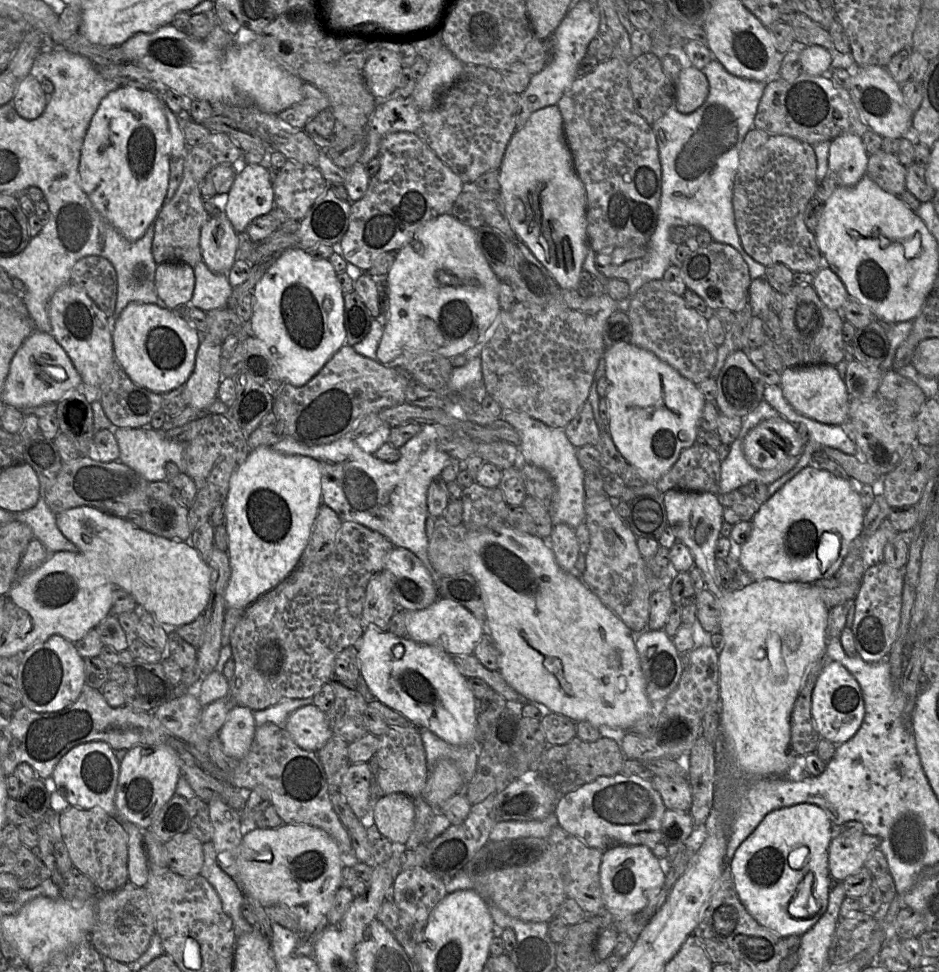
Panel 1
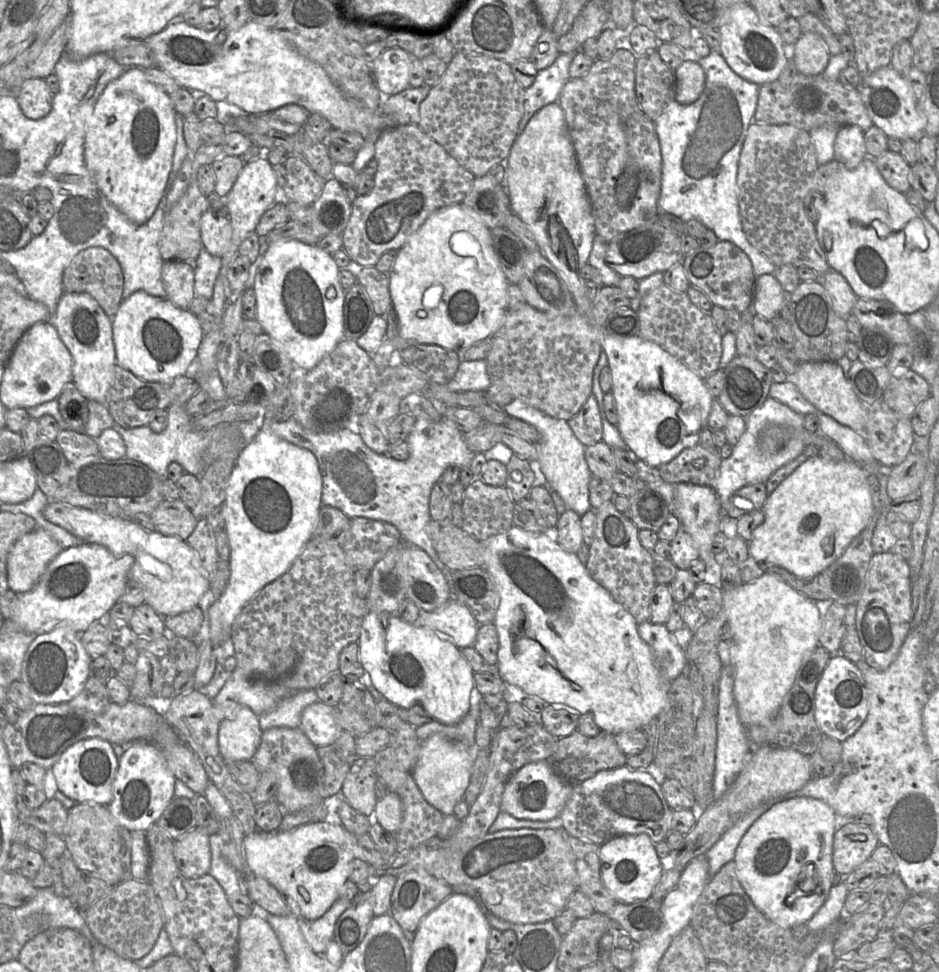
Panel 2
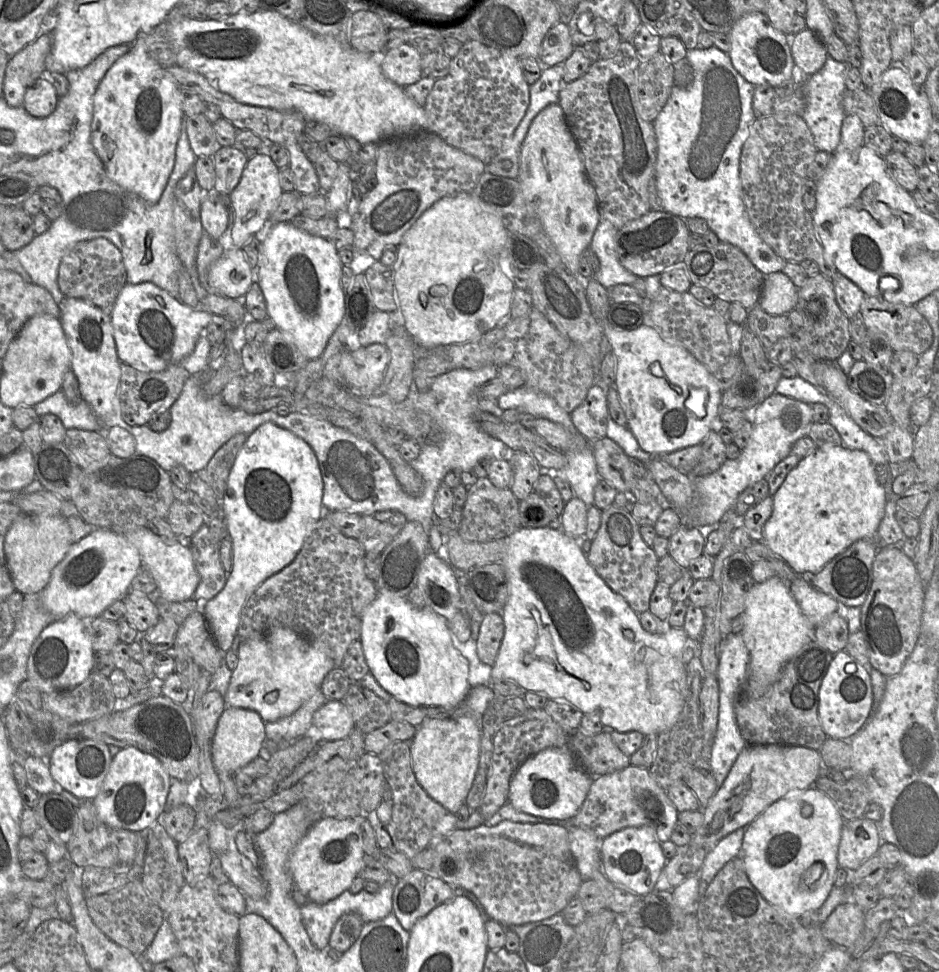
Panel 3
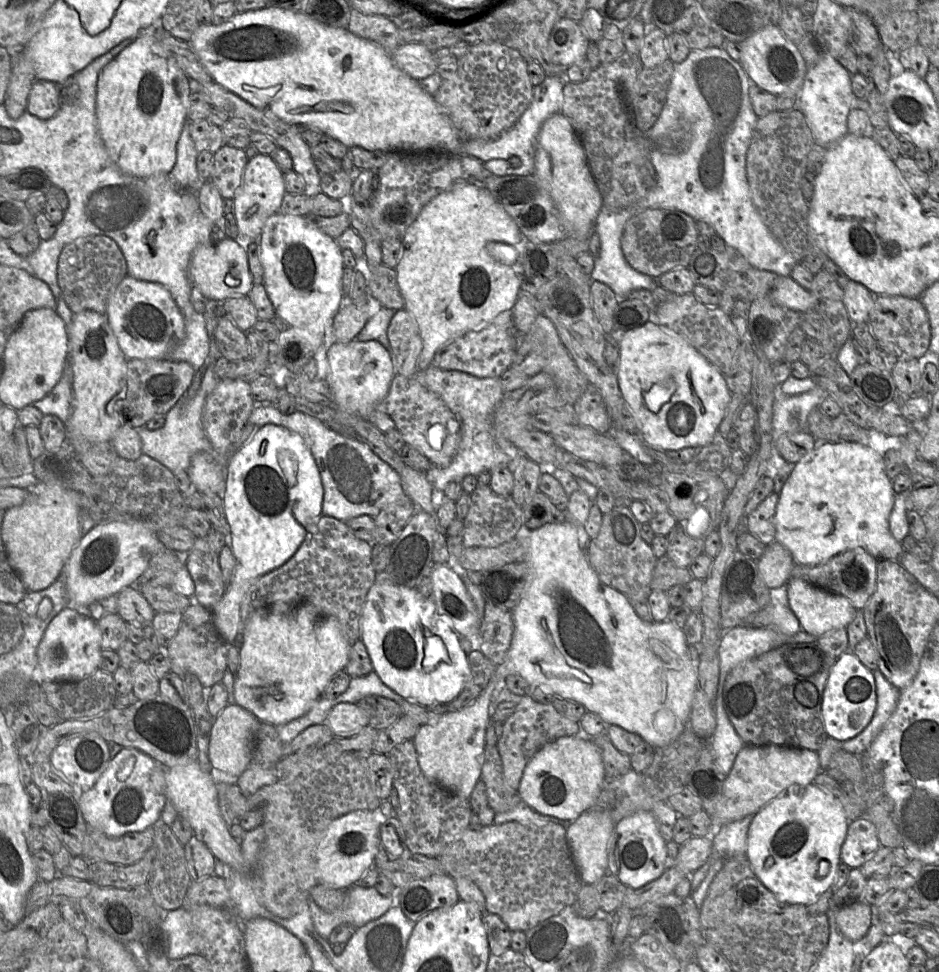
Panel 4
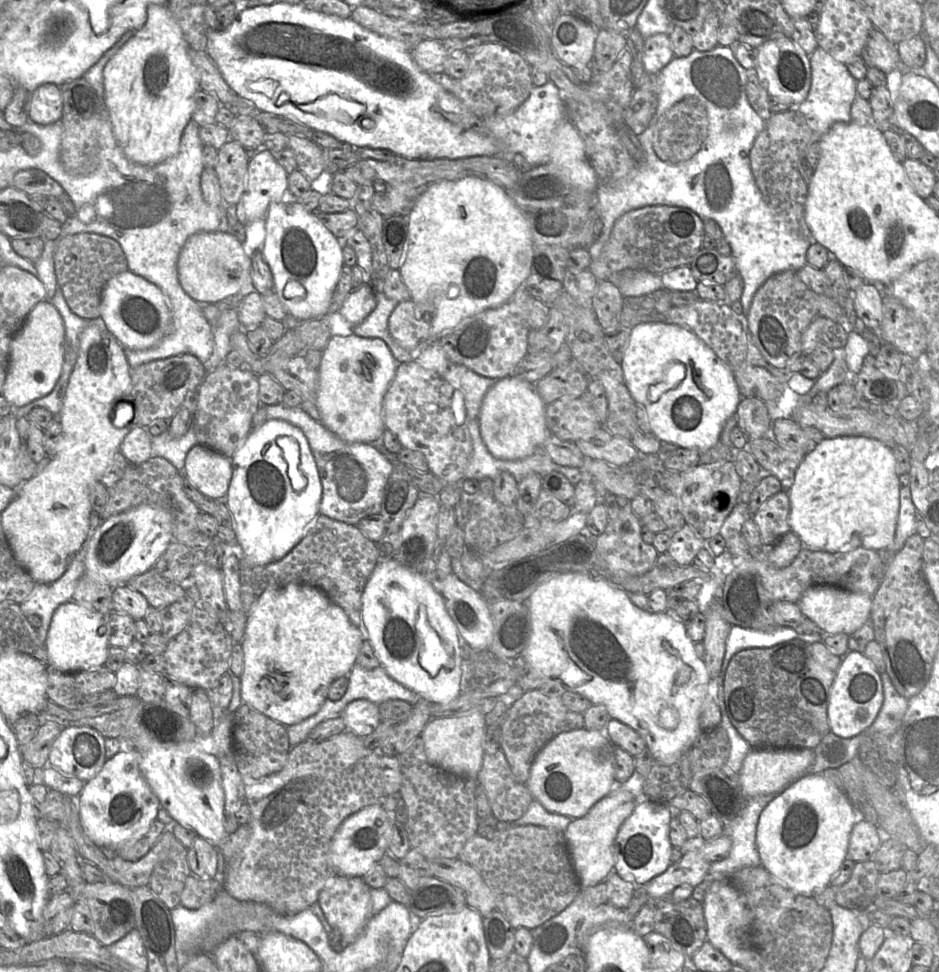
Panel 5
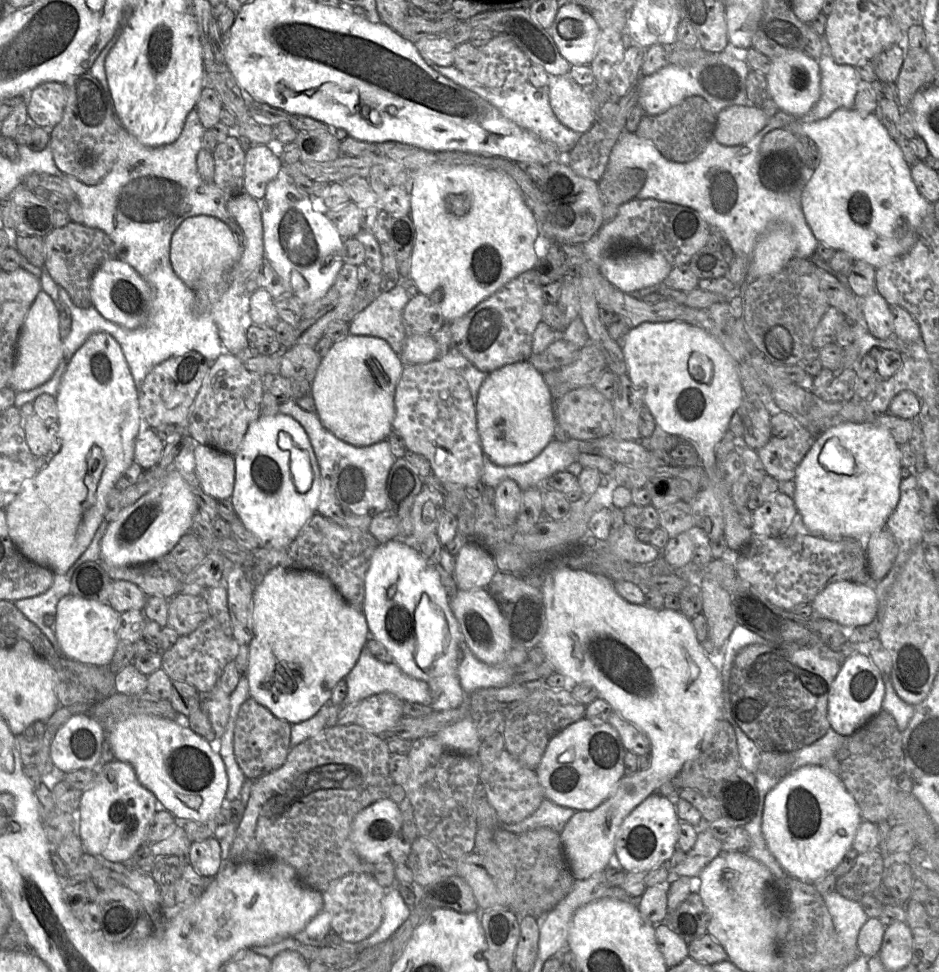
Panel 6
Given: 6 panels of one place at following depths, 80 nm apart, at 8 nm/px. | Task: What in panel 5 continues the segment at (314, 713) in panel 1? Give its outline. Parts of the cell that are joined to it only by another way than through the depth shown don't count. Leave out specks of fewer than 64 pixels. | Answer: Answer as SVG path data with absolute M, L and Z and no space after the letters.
M367 699L350 702L341 717L345 723L345 730L359 737L371 734L382 722L378 704Z

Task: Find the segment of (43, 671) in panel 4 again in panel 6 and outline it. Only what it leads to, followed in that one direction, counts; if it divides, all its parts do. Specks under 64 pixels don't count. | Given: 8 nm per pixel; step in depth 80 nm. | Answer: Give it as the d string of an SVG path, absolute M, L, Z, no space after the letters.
M71 593L57 604L55 635L61 652L69 659L87 665L105 668L111 662L119 644L117 629L120 613L109 603L74 596Z

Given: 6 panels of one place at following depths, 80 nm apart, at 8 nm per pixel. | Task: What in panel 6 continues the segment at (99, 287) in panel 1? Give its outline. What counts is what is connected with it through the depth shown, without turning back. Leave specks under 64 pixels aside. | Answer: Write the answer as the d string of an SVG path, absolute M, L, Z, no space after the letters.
M69 222L62 228L53 229L44 239L45 267L53 280L68 293L73 304L79 308L87 309L93 306L90 286L98 269L108 261L118 260L117 248L111 238L102 230L90 228L84 224Z

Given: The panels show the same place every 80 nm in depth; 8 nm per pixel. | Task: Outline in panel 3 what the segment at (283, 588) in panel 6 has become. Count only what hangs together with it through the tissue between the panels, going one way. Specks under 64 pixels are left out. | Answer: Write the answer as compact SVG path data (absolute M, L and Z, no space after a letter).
M276 627L262 638L241 641L237 656L237 666L223 696L225 708L253 710L264 723L293 714L320 691L323 679L335 668L334 660L328 653L288 627Z

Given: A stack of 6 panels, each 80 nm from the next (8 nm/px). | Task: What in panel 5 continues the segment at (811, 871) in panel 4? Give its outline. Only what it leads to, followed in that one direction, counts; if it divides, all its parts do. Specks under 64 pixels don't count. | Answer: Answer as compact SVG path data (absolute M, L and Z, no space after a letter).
M806 774L779 793L762 810L756 828L756 846L761 866L790 890L814 896L830 884L833 874L847 857L856 811L845 792L821 774Z

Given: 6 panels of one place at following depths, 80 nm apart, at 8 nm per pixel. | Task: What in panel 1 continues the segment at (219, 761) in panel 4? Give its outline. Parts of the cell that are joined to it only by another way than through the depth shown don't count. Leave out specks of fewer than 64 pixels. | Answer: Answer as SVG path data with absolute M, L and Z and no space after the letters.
M243 706L232 707L217 734L225 754L237 760L243 758L249 751L255 730L253 711Z

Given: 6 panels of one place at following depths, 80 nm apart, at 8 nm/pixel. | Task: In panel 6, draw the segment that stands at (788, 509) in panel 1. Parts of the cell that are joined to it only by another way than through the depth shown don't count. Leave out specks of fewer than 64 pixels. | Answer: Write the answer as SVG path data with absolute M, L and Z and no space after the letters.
M845 422L818 435L796 469L793 501L806 529L818 536L865 538L886 527L900 497L900 450L889 430L863 422Z

